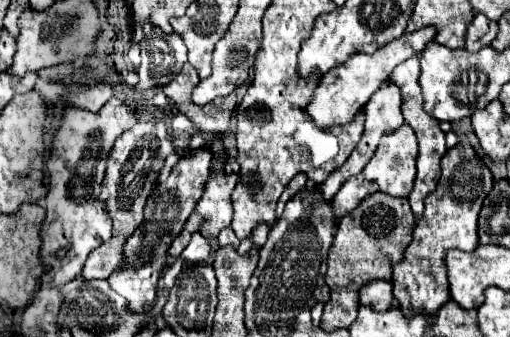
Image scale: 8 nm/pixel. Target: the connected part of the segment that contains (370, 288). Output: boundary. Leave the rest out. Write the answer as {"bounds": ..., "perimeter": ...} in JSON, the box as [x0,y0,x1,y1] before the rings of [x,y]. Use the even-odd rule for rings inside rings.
{"bounds":[360,281,392,311],"perimeter":[[[370,281],[360,289],[360,305],[368,305],[374,311],[390,309],[392,301],[392,283],[386,281]]]}

